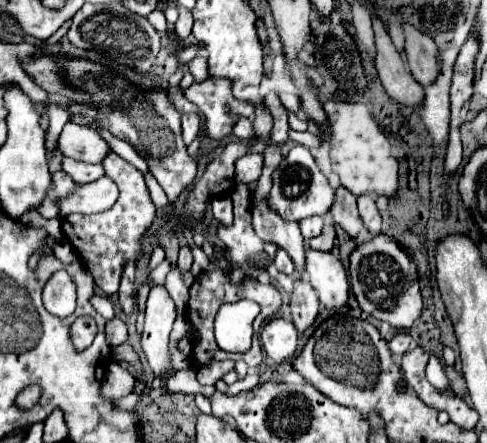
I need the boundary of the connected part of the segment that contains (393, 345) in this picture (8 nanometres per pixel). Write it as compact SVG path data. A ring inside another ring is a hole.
M399 331L399 333L389 341L389 349L391 349L391 353L395 353L395 355L403 355L405 351L411 349L411 335Z

